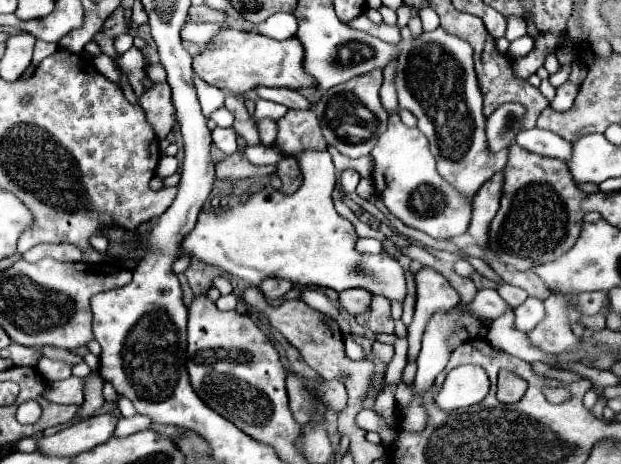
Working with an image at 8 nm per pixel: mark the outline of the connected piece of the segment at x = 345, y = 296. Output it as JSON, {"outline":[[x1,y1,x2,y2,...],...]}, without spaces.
{"outline":[[349,288,339,292,339,304,349,312,349,314,363,314,369,312,369,304,371,304,371,292,363,290,363,288]]}

